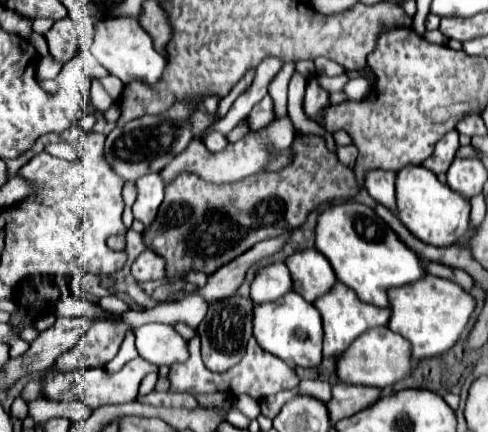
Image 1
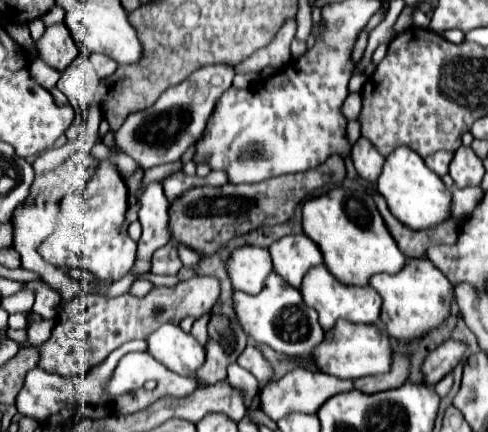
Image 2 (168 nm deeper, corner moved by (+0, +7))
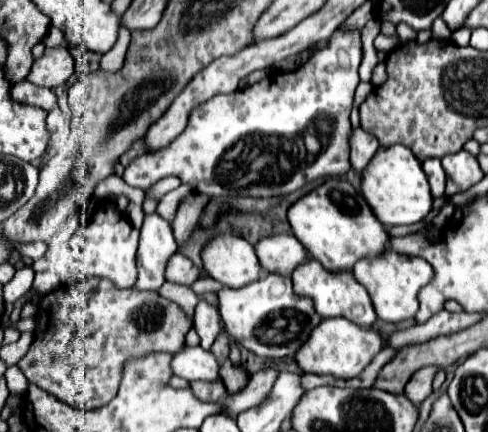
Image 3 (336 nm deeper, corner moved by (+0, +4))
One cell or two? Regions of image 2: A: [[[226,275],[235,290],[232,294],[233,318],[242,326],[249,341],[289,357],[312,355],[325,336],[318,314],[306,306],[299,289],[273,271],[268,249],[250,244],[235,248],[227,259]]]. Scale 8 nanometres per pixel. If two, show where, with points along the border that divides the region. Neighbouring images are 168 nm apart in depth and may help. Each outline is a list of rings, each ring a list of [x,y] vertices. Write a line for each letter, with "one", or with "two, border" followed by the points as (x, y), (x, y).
A: two, border (273, 272), (265, 279), (262, 287), (256, 293), (252, 294), (242, 290), (235, 290)

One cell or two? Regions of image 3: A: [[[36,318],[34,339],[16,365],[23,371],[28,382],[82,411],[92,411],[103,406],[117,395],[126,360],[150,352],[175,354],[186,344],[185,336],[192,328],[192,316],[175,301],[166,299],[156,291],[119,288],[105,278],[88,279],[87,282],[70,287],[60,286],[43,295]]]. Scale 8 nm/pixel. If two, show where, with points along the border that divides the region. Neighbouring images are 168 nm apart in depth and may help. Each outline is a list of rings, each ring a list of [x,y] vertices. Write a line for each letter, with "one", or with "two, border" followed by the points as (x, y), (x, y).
A: one

